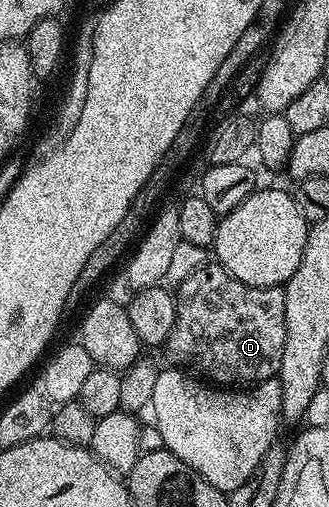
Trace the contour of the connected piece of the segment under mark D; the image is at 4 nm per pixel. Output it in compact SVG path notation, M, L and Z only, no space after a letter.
M205 265L190 273L190 277L186 277L186 281L175 288L174 294L176 320L166 342L166 352L176 362L173 364L216 385L259 385L279 376L282 349L286 349L286 301L283 286L245 285L225 267Z

